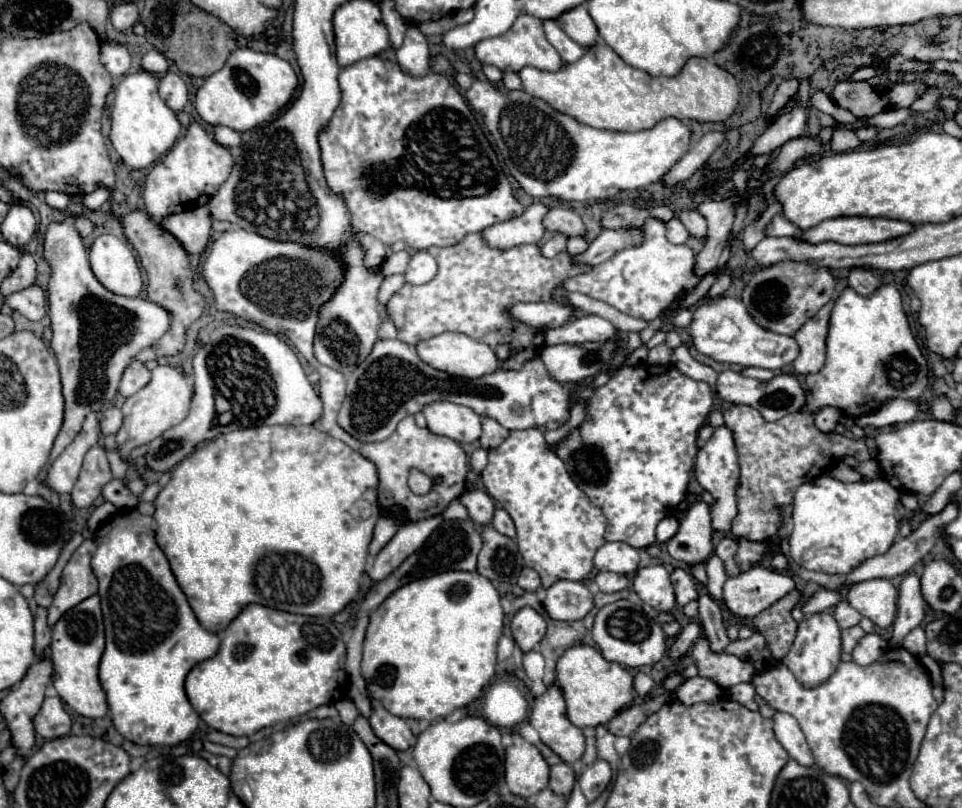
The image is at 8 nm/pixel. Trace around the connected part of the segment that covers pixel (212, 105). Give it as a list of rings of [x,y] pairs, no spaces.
[[[248,47],[232,51],[226,65],[210,75],[196,91],[196,111],[210,125],[224,125],[234,131],[250,131],[270,121],[294,95],[298,75],[292,65],[274,53],[260,53]]]

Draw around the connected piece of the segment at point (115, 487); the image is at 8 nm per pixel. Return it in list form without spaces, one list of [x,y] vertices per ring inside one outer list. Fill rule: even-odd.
[[[112,479],[104,489],[102,489],[102,495],[106,501],[114,503],[118,509],[132,509],[138,505],[138,497],[134,497],[120,481]]]

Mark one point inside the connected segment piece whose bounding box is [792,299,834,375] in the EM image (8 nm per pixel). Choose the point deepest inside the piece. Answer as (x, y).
(812, 337)

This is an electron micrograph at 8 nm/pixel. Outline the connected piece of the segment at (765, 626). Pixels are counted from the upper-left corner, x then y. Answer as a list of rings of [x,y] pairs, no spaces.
[[[792,589],[780,601],[776,601],[754,617],[754,627],[766,637],[768,647],[778,661],[786,657],[794,643],[798,623],[792,617],[792,609],[800,603],[800,599],[802,593],[798,589]]]

